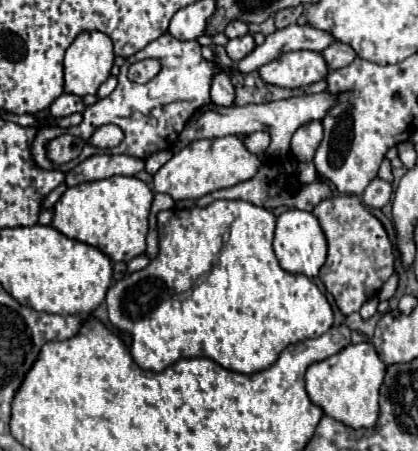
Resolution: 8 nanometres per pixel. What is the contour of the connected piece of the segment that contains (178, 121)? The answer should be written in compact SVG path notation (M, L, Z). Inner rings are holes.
M164 34L158 40L150 42L144 50L140 50L134 56L126 58L126 64L120 68L120 74L118 74L116 90L110 96L106 96L106 98L98 100L96 104L88 106L84 110L84 120L82 120L80 126L66 128L66 130L62 130L62 128L42 128L42 130L38 130L36 140L32 144L32 158L40 168L46 168L46 170L56 168L56 170L62 170L64 174L70 172L76 164L80 164L88 156L94 156L94 154L100 154L100 152L128 154L128 156L136 156L136 158L146 160L148 154L166 150L166 146L176 142L182 128L184 128L184 124L190 120L190 116L196 110L200 110L204 104L210 104L210 82L212 82L214 74L218 74L218 72L230 72L230 68L226 68L218 62L204 60L202 54L200 54L200 44L196 40L182 42L182 40L176 40L170 34ZM144 58L158 58L160 64L162 64L162 70L148 84L130 82L128 76L126 76L128 66L132 62L144 60ZM104 124L116 124L124 130L124 140L122 140L120 146L100 150L100 148L94 148L94 146L86 144L82 154L76 160L68 162L68 164L52 164L48 160L48 142L52 142L56 136L72 134L72 136L80 136L82 140L88 140L92 136L92 132L98 126L104 126Z

